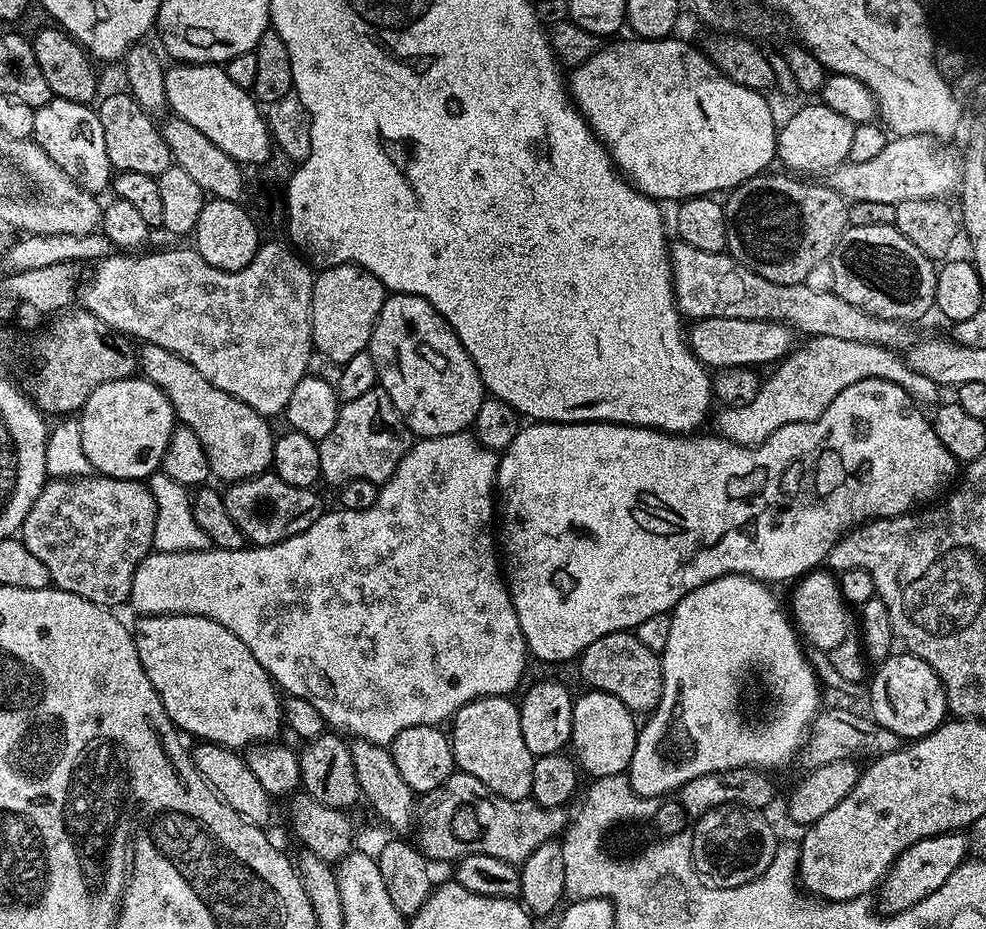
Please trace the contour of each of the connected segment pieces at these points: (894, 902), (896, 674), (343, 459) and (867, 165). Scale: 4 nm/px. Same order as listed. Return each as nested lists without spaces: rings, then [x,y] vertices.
[[[963,831],[944,832],[941,836],[922,838],[910,846],[893,863],[878,885],[878,897],[885,913],[905,912],[938,890],[965,863],[970,852],[970,840]]]
[[[907,650],[897,651],[875,665],[870,676],[871,719],[905,741],[921,740],[943,724],[949,715],[948,703],[938,674],[922,658]]]
[[[382,387],[371,388],[362,398],[343,401],[334,430],[319,441],[323,483],[339,486],[348,480],[369,480],[381,485],[390,479],[396,464],[409,450],[410,433]]]
[[[896,136],[875,158],[866,162],[847,162],[827,173],[826,183],[848,202],[886,202],[901,204],[914,198],[944,200],[960,187],[961,161],[940,152],[930,136]]]

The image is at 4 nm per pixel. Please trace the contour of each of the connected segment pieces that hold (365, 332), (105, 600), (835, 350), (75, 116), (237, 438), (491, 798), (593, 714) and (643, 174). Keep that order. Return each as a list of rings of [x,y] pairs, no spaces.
[[[339,264],[315,273],[312,282],[312,342],[315,351],[340,365],[365,351],[382,310],[386,290],[374,274],[356,264]]]
[[[89,474],[70,480],[49,479],[45,483],[43,490],[38,494],[34,506],[30,506],[30,514],[26,514],[26,518],[22,522],[18,539],[26,546],[26,550],[30,550],[30,554],[34,554],[34,558],[41,560],[42,566],[46,566],[46,570],[50,574],[52,584],[55,587],[66,590],[70,594],[78,594],[78,598],[86,598],[90,602],[100,604],[103,608],[116,610],[119,609],[119,604],[127,605],[129,603],[132,595],[132,583],[134,582],[134,570],[142,562],[142,558],[146,558],[148,553],[153,551],[155,534],[156,499],[152,497],[152,489],[147,483],[138,480],[119,480],[109,476]]]
[[[825,336],[811,337],[807,343],[805,348],[797,347],[789,352],[769,371],[773,372],[768,380],[766,376],[754,394],[754,402],[746,402],[746,406],[737,408],[721,407],[720,413],[715,413],[715,431],[730,442],[752,448],[766,442],[766,438],[770,438],[770,434],[782,426],[818,418],[822,410],[826,410],[826,406],[830,406],[830,402],[834,402],[834,398],[846,390],[846,386],[854,386],[854,382],[862,382],[866,378],[882,378],[886,382],[894,382],[894,386],[902,386],[902,390],[906,390],[906,394],[910,394],[921,406],[935,405],[941,399],[941,385],[926,378],[926,374],[918,374],[893,349]]]
[[[54,98],[46,106],[35,109],[31,116],[31,139],[52,159],[54,166],[61,168],[79,188],[93,194],[109,191],[114,169],[106,155],[106,138],[95,107]]]
[[[141,343],[138,372],[170,398],[177,421],[198,434],[198,442],[202,442],[202,450],[206,450],[208,470],[213,477],[217,476],[223,482],[249,480],[252,476],[265,475],[272,468],[274,431],[268,425],[271,423],[232,394],[226,394],[226,390],[218,390],[214,382],[206,382],[186,358],[178,358],[178,354],[162,350],[162,346]]]
[[[459,770],[453,771],[442,786],[423,793],[418,800],[418,824],[424,827],[424,833],[418,839],[418,847],[429,861],[449,860],[455,862],[463,856],[470,854],[490,854],[490,858],[502,858],[502,862],[510,862],[514,865],[521,865],[538,846],[549,843],[553,838],[559,837],[565,831],[570,816],[564,808],[544,808],[535,800],[507,800],[498,794],[494,794],[478,778]]]
[[[584,690],[581,696],[575,697],[572,705],[570,748],[579,767],[585,773],[588,771],[589,777],[619,776],[627,773],[628,763],[634,754],[637,731],[637,717],[628,711],[626,705],[618,702],[618,698],[595,690]]]
[[[631,38],[632,40],[620,40],[617,44],[601,46],[596,53],[582,66],[571,69],[566,80],[566,87],[570,93],[570,99],[575,107],[580,109],[588,125],[592,127],[592,132],[598,140],[604,143],[604,149],[611,156],[613,164],[616,165],[617,172],[632,185],[633,188],[643,194],[651,196],[657,202],[673,200],[679,202],[688,199],[689,196],[712,196],[713,194],[727,193],[729,190],[744,184],[750,178],[767,173],[768,168],[777,159],[776,155],[776,133],[778,131],[778,120],[772,117],[772,108],[768,105],[768,100],[763,91],[738,86],[729,76],[724,75],[711,59],[703,51],[691,48],[684,40],[677,38],[665,38],[663,40],[642,40]]]

